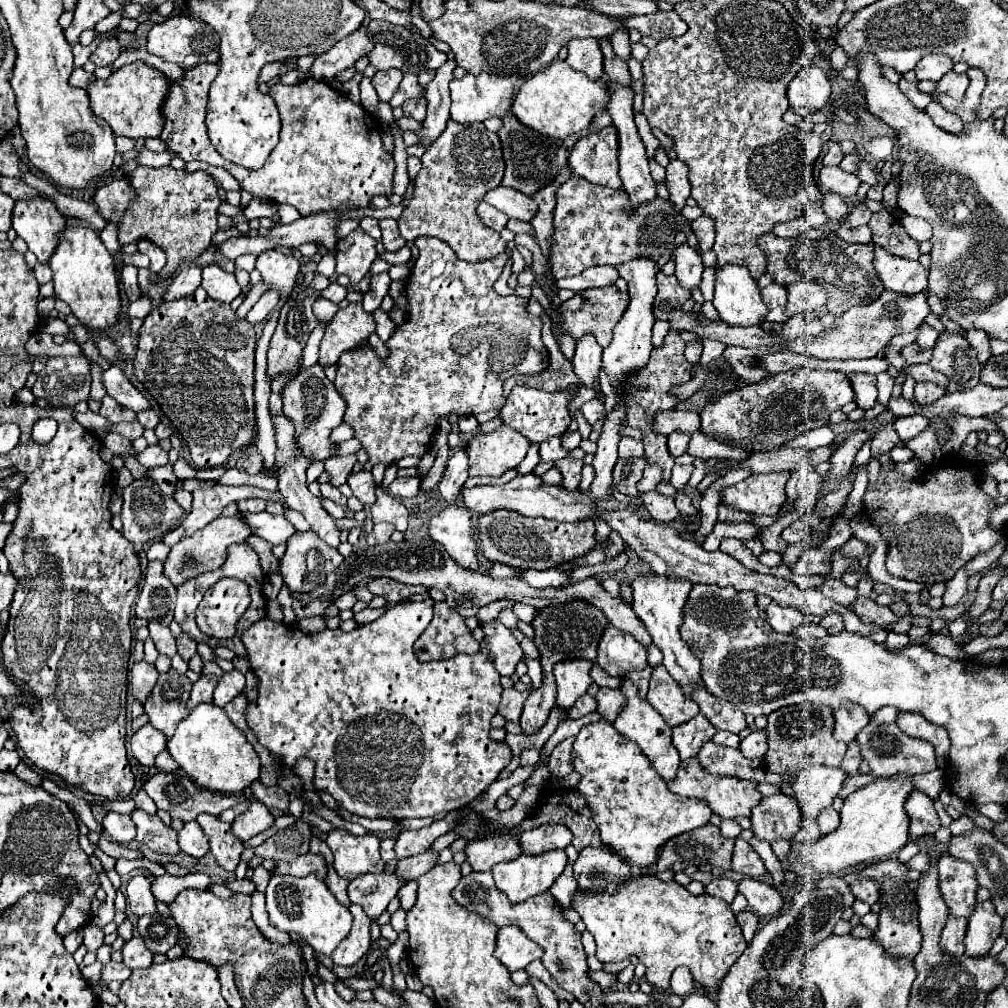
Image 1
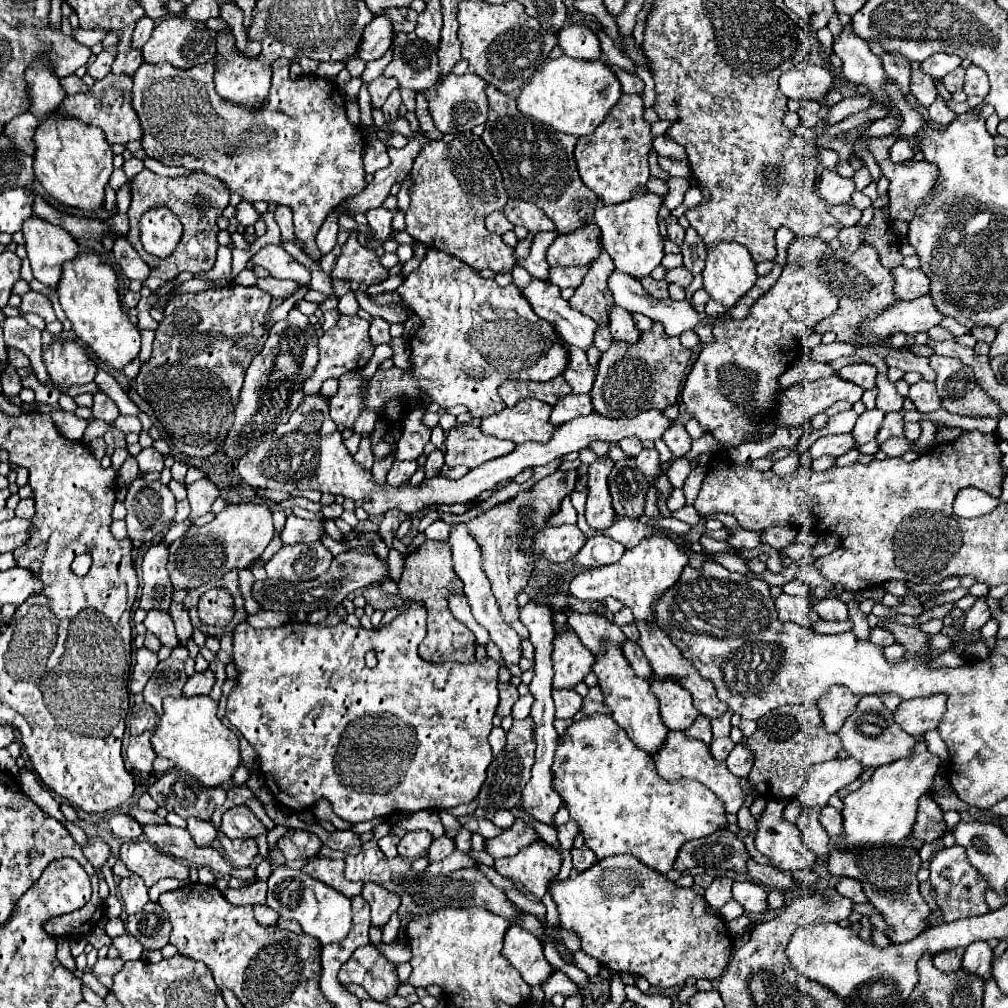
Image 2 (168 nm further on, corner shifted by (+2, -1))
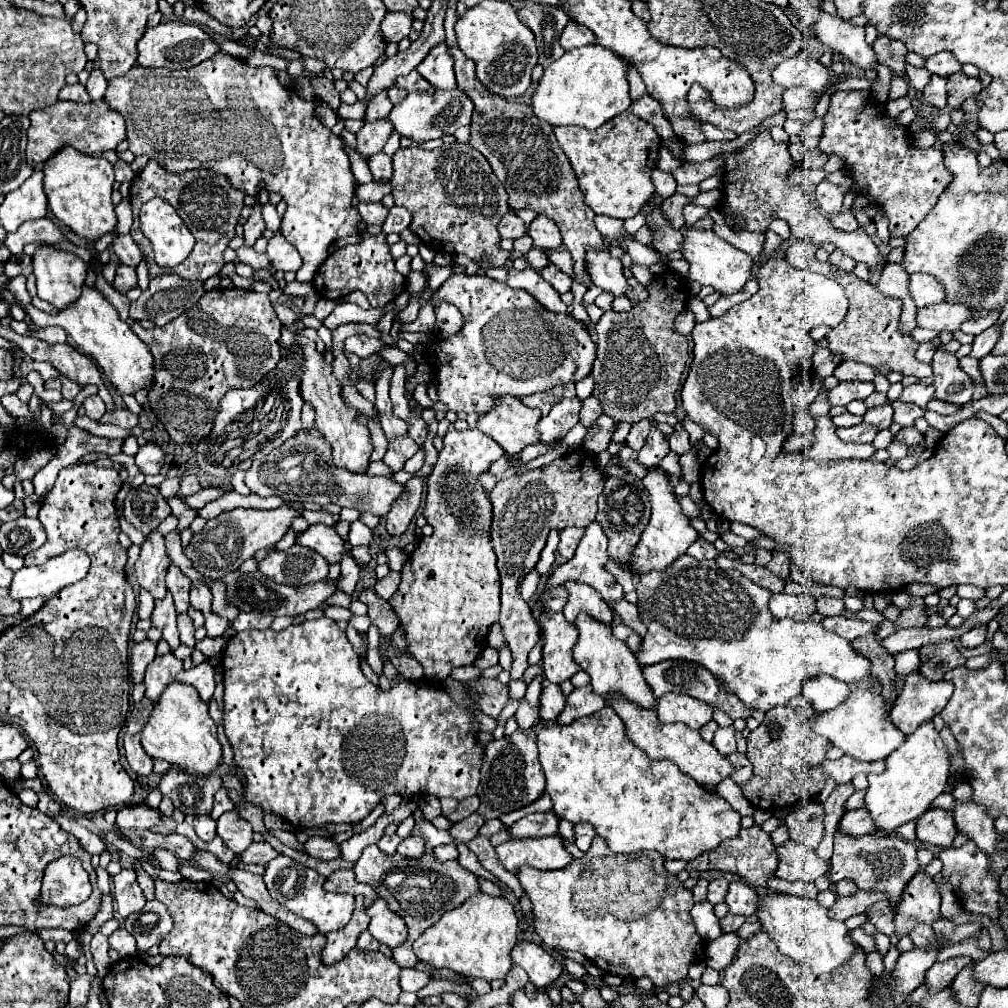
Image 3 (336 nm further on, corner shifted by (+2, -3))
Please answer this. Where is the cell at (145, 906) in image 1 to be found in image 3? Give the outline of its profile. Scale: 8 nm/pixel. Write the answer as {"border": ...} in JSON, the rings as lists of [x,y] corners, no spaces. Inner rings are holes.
{"border":[[[121,869],[121,873],[113,877],[113,895],[115,895],[117,913],[121,917],[141,911],[147,903],[133,869]]]}

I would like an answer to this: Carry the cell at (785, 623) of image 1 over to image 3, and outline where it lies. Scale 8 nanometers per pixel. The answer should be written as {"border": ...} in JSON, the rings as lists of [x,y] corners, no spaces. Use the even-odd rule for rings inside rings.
{"border":[[[771,595],[769,609],[777,619],[791,617],[797,621],[805,621],[815,613],[815,599],[811,595]]]}

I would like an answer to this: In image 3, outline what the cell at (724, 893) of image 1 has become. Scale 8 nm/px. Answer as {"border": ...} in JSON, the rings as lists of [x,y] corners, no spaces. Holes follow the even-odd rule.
{"border":[[[715,879],[709,883],[709,895],[707,899],[715,905],[715,903],[723,903],[725,897],[727,897],[727,889],[729,889],[729,883],[727,879]]]}

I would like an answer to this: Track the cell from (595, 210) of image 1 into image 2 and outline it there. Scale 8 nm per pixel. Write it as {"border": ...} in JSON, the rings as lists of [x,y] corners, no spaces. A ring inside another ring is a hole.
{"border":[[[585,225],[569,235],[557,235],[547,249],[547,263],[561,267],[589,265],[599,255],[599,237],[597,225]]]}

